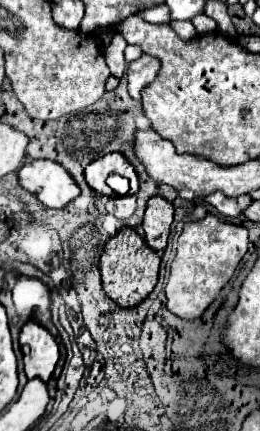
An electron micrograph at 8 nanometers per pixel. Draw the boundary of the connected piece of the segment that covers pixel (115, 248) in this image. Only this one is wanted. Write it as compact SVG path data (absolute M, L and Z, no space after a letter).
M122 228L114 238L108 240L100 256L100 272L104 292L122 308L138 306L156 286L160 256L150 250L144 238L134 228Z

